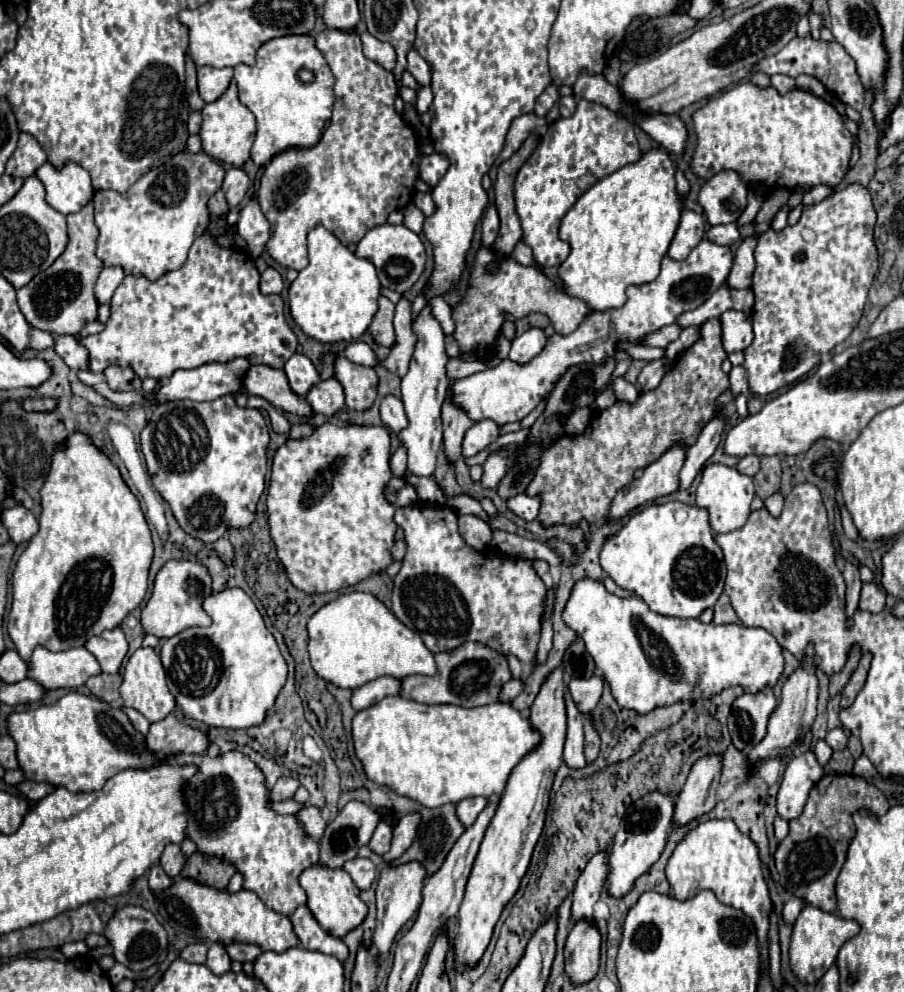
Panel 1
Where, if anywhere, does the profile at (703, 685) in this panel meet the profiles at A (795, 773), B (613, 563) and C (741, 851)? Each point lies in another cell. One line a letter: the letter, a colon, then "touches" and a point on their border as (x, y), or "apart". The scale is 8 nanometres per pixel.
A: apart
B: touches (659, 612)
C: apart

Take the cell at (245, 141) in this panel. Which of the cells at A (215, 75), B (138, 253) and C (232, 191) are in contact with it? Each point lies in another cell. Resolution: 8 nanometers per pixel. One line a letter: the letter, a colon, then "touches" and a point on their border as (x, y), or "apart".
A: touches (221, 95)
B: touches (213, 157)
C: touches (234, 166)

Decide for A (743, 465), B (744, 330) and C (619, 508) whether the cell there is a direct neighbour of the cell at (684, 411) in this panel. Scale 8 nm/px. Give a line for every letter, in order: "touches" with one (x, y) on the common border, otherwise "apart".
A: apart
B: touches (721, 337)
C: touches (666, 450)

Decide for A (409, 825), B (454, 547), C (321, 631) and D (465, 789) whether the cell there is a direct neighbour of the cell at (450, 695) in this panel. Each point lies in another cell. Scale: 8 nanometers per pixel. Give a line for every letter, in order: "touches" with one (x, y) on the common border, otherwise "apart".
A: apart
B: touches (473, 641)
C: touches (423, 674)
D: touches (445, 703)

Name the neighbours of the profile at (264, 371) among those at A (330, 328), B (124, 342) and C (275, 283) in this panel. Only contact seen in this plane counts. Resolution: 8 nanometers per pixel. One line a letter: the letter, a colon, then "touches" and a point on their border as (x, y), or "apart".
A: apart
B: touches (267, 364)
C: apart

